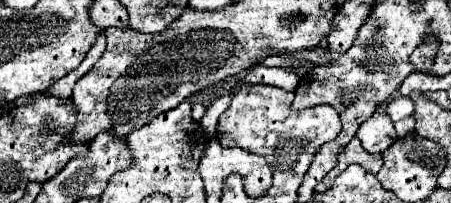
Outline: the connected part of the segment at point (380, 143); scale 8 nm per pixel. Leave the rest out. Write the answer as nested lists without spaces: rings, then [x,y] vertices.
[[[384,105],[376,107],[372,117],[360,125],[356,137],[368,153],[382,153],[396,141],[396,131]]]

